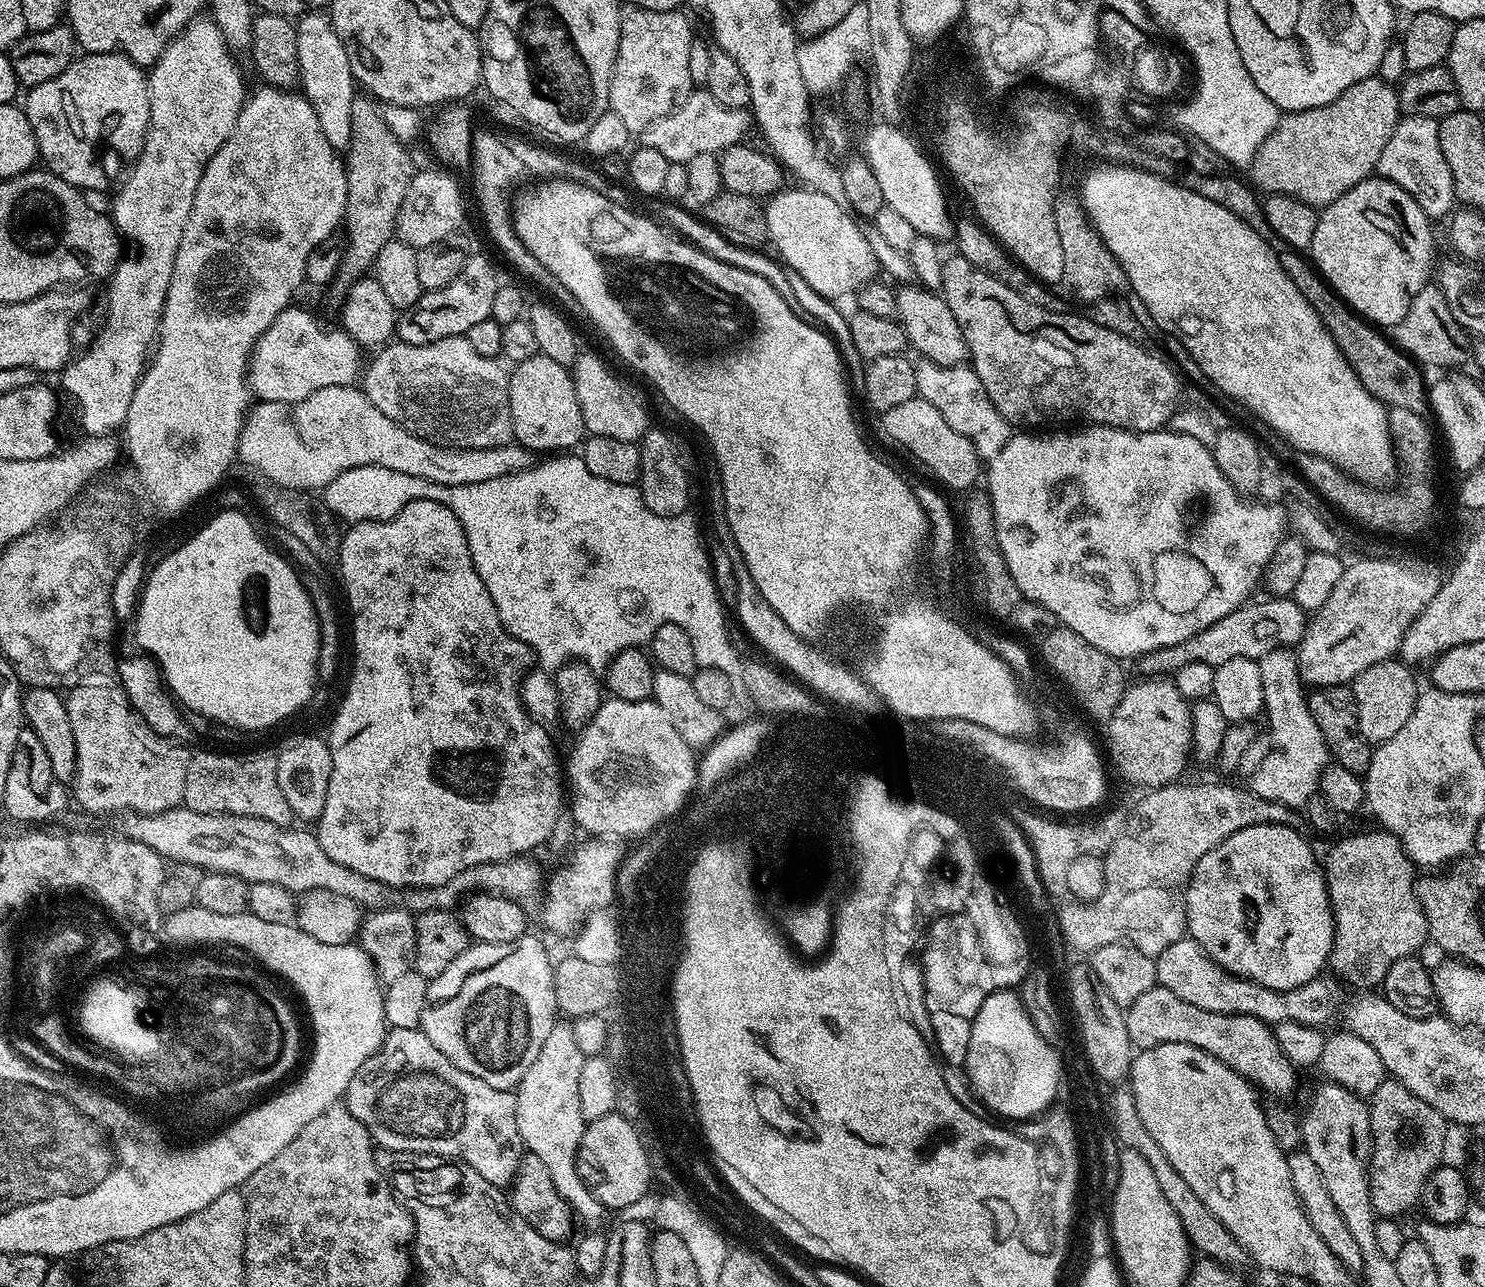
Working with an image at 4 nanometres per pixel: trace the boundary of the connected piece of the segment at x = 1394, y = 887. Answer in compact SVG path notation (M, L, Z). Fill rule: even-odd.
M1373 826L1369 832L1356 832L1353 836L1342 837L1329 850L1328 857L1323 857L1322 871L1324 885L1328 888L1334 926L1332 953L1328 955L1328 964L1345 985L1357 984L1355 987L1360 990L1375 989L1383 985L1386 970L1390 970L1390 966L1398 962L1398 958L1416 956L1419 948L1424 943L1429 943L1426 914L1416 896L1417 869L1402 842L1393 832Z

